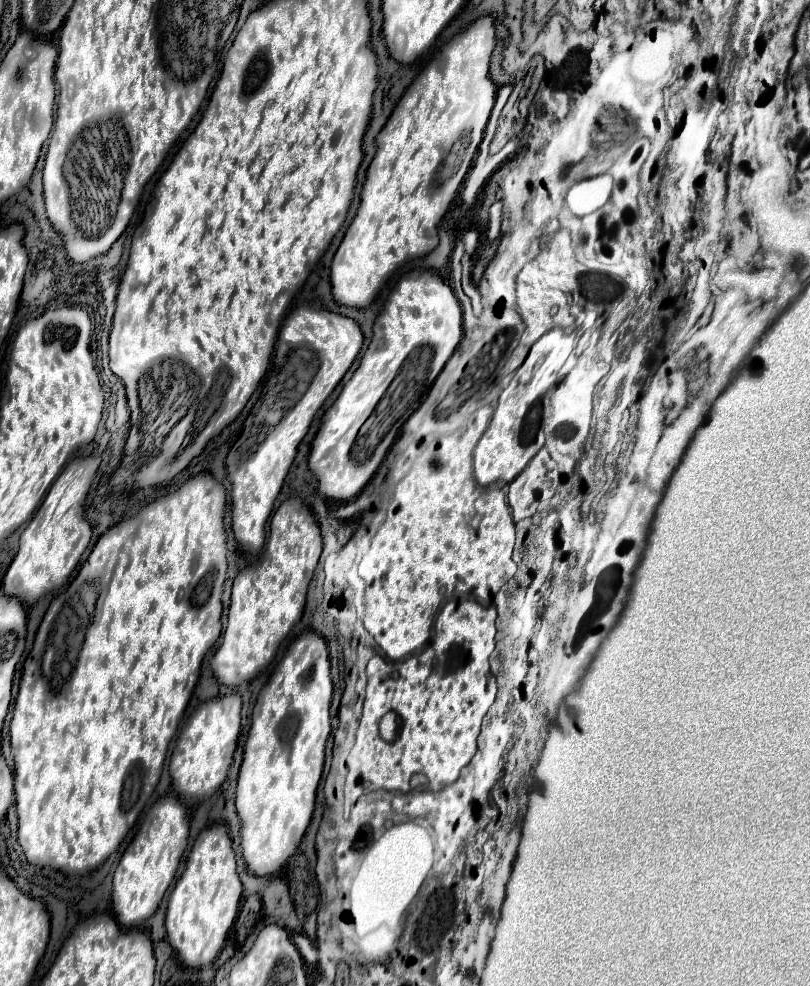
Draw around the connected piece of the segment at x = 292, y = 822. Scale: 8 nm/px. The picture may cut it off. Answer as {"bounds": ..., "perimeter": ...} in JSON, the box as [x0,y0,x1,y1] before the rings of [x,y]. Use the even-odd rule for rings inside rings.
{"bounds":[236,632,332,876],"perimeter":[[[302,632],[288,648],[284,660],[276,666],[268,684],[258,694],[252,710],[252,728],[244,746],[244,760],[240,766],[238,788],[236,788],[236,810],[242,820],[242,854],[256,876],[278,872],[286,860],[298,848],[312,812],[316,786],[324,768],[324,748],[330,736],[330,702],[332,702],[332,680],[328,646],[316,632]]]}

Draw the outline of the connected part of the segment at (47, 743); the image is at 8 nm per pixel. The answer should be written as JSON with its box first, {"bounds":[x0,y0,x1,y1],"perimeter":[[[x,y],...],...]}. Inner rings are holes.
{"bounds":[10,476,226,870],"perimeter":[[[194,476],[186,480],[176,492],[154,500],[146,508],[138,512],[138,516],[126,518],[118,522],[116,526],[108,528],[96,542],[94,550],[82,564],[78,576],[70,582],[70,586],[52,600],[34,640],[34,648],[30,652],[30,658],[24,662],[24,674],[20,680],[20,692],[16,696],[14,714],[10,722],[10,742],[12,742],[12,754],[16,764],[16,776],[14,776],[14,790],[16,790],[16,806],[18,806],[18,842],[28,858],[30,864],[40,866],[52,866],[52,868],[70,868],[70,870],[96,870],[122,842],[126,832],[130,830],[126,814],[122,810],[122,790],[128,770],[134,764],[144,766],[144,776],[154,778],[154,786],[160,778],[164,758],[168,744],[180,724],[180,718],[188,706],[188,700],[192,696],[192,690],[200,676],[200,664],[206,656],[206,652],[216,644],[222,624],[222,584],[226,574],[226,532],[224,532],[224,506],[226,506],[226,490],[214,476]],[[46,646],[58,646],[58,674],[72,674],[72,678],[58,690],[50,692],[46,688],[46,676],[42,676],[42,656]]]}

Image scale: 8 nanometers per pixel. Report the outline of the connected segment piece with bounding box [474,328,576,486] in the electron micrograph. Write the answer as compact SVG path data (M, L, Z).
M554 328L538 340L530 352L524 364L514 372L512 382L506 386L506 390L498 398L498 406L494 412L494 418L480 438L476 450L474 450L474 478L478 484L488 486L498 480L512 482L526 464L534 458L534 454L542 448L542 442L538 440L538 430L542 422L542 396L550 390L554 384L558 370L566 362L566 358L572 354L576 346L576 334L570 330Z

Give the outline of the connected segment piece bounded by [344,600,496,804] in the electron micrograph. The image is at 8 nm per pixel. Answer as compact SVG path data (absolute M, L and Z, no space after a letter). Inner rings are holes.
M474 600L464 602L448 602L436 624L434 636L428 647L408 660L390 662L382 656L374 656L368 662L368 688L362 710L360 728L356 734L356 744L348 756L348 776L346 776L346 800L352 804L360 792L374 790L410 790L410 778L414 774L426 774L428 786L426 790L438 792L444 786L458 780L460 770L472 760L476 754L476 738L480 732L480 722L486 716L488 708L494 702L494 690L488 690L488 656L494 650L494 620L496 608L482 608ZM386 712L396 712L402 716L402 730L396 742L388 744L378 738L378 722Z

